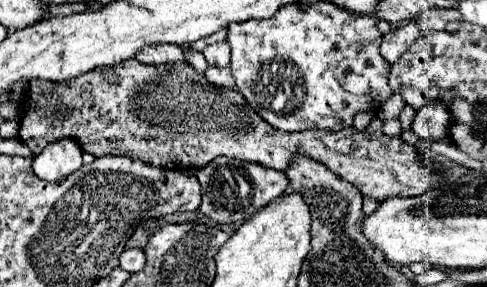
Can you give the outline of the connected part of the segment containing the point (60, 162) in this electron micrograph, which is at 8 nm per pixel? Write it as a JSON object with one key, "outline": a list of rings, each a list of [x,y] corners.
{"outline":[[[66,138],[64,142],[56,142],[46,146],[32,162],[34,174],[44,182],[62,182],[70,174],[82,168],[82,148]]]}

